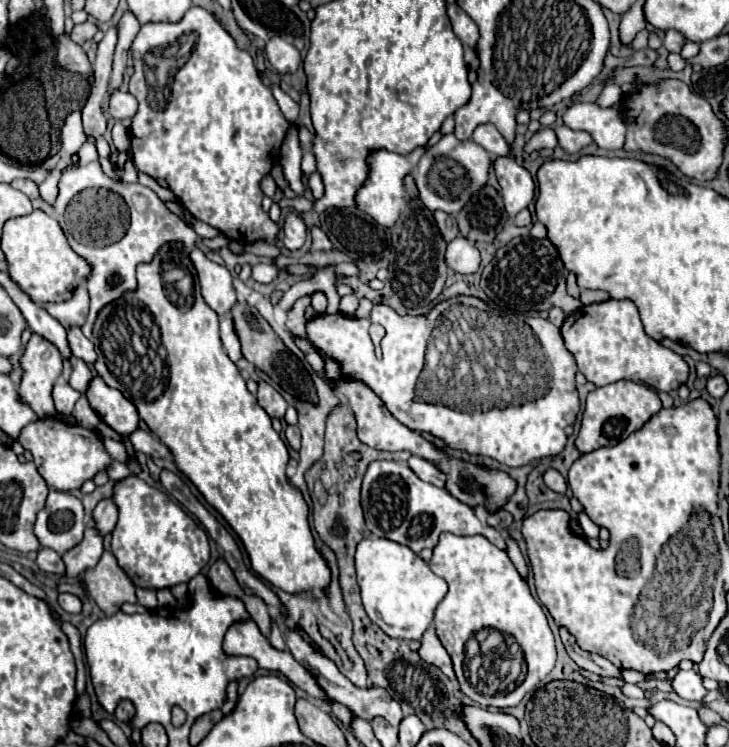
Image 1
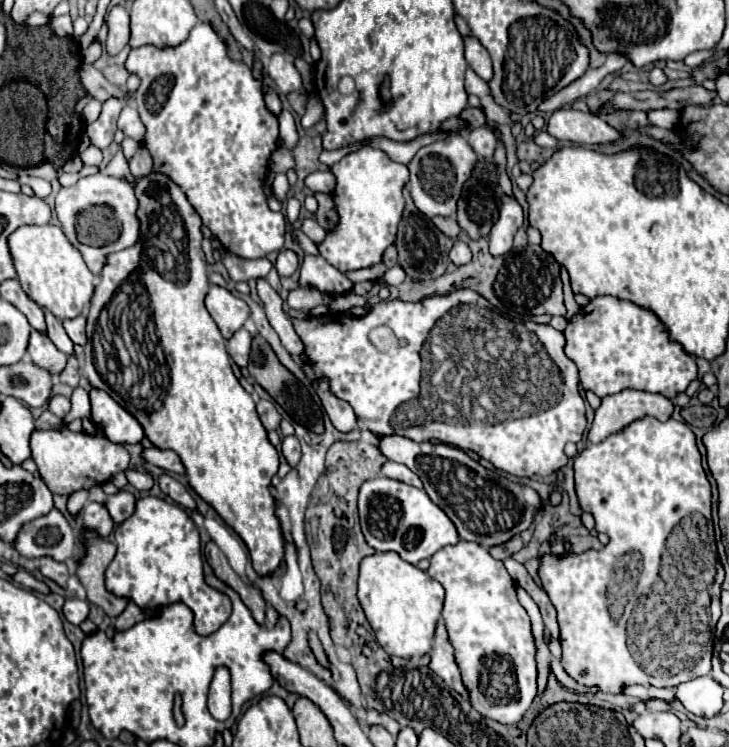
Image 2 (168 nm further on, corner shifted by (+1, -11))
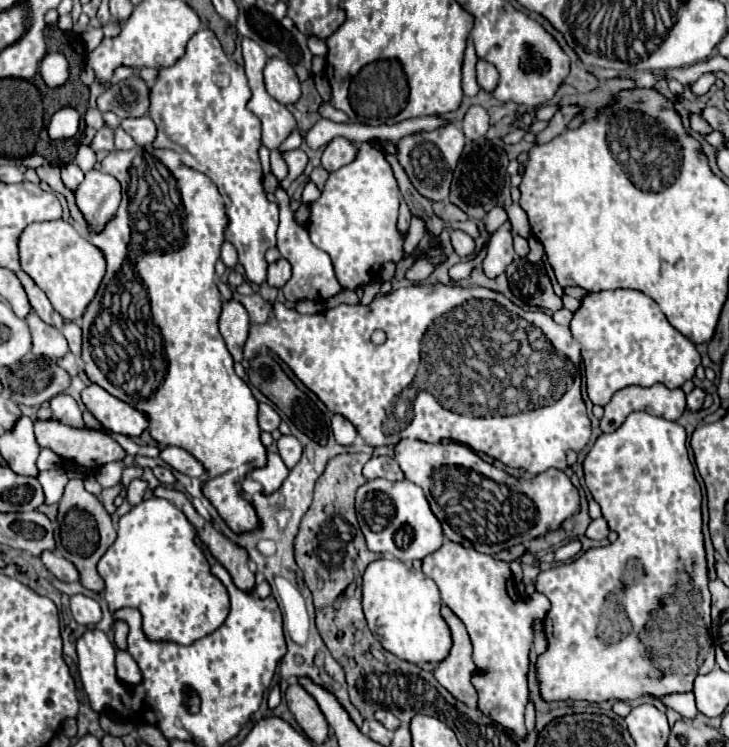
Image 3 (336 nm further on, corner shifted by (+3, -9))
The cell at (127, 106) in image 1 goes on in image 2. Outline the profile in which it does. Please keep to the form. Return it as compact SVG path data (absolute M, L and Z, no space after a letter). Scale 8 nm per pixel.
M125 105L121 115L119 115L119 129L127 135L133 137L135 141L143 141L145 135L145 125L139 119L139 113L133 105Z

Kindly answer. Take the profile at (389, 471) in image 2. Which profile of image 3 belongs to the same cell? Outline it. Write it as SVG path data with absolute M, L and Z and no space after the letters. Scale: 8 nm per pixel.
M371 457L363 467L363 477L369 481L377 477L385 477L389 481L401 481L405 475L401 473L401 467L393 457Z

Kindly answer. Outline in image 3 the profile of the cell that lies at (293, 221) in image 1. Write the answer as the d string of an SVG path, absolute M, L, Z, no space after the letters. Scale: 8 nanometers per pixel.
M279 259L277 263L271 263L269 269L267 269L267 283L271 287L281 289L289 281L289 277L291 277L291 265L285 259Z

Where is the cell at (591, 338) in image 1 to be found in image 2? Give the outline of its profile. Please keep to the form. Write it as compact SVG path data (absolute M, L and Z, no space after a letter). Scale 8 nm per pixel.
M595 297L589 305L581 307L581 311L569 321L563 335L567 341L565 355L577 365L581 385L585 389L591 389L599 397L613 395L623 389L637 389L637 391L659 393L667 399L675 399L679 393L687 389L691 381L697 379L695 357L687 355L681 349L681 345L669 341L667 329L659 323L659 319L651 311L641 309L617 297Z

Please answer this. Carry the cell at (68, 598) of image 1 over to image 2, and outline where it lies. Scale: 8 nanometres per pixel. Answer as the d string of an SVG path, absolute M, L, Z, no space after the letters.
M67 599L63 605L63 615L69 623L79 625L81 621L87 619L89 605L87 605L87 601L81 601L81 599Z

